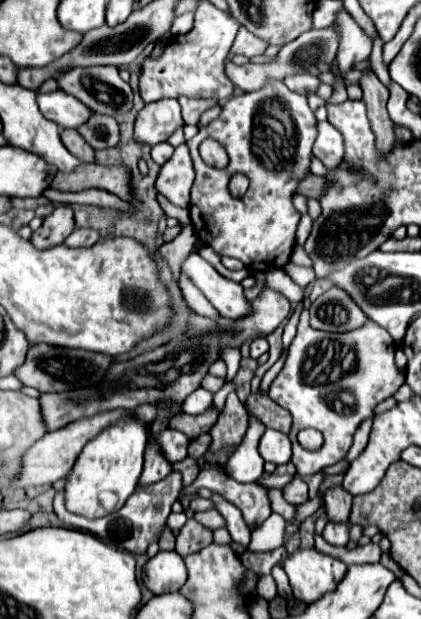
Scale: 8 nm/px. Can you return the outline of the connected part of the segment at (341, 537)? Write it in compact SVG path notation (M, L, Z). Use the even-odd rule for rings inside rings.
M328 522L324 532L322 532L322 536L332 546L346 546L348 544L348 524Z

